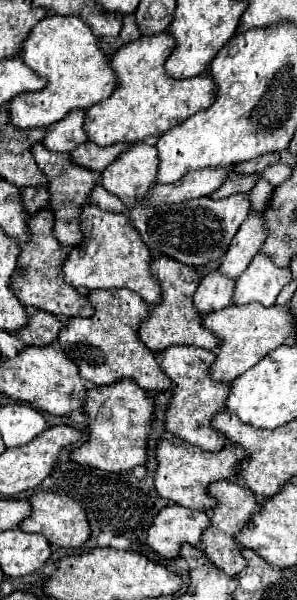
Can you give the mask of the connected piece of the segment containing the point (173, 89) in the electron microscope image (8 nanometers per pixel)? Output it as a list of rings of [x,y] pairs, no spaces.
[[[168,32],[154,36],[140,36],[138,40],[124,44],[110,58],[110,68],[116,76],[116,88],[106,100],[86,108],[84,128],[88,140],[98,146],[112,146],[118,142],[140,142],[150,138],[154,144],[162,132],[178,126],[188,116],[204,110],[214,100],[214,82],[208,76],[194,76],[186,80],[174,80],[164,72],[164,60],[174,48],[174,38]]]

